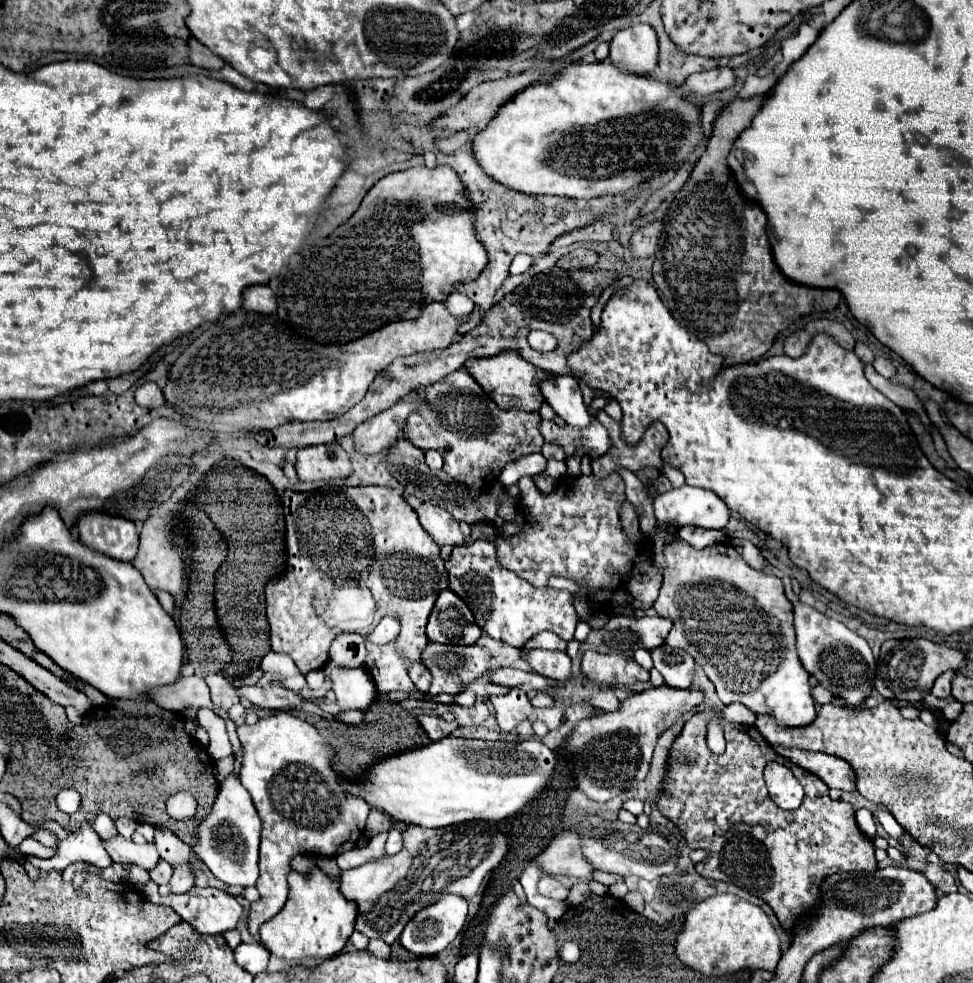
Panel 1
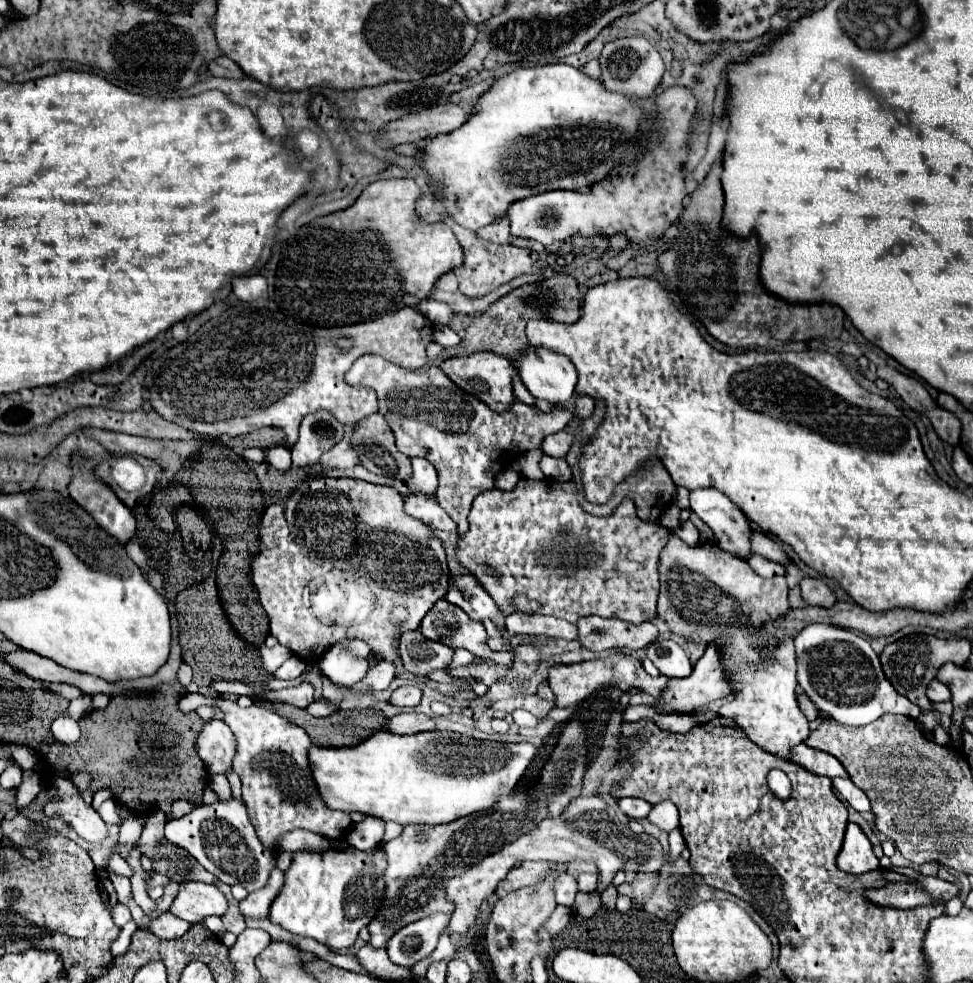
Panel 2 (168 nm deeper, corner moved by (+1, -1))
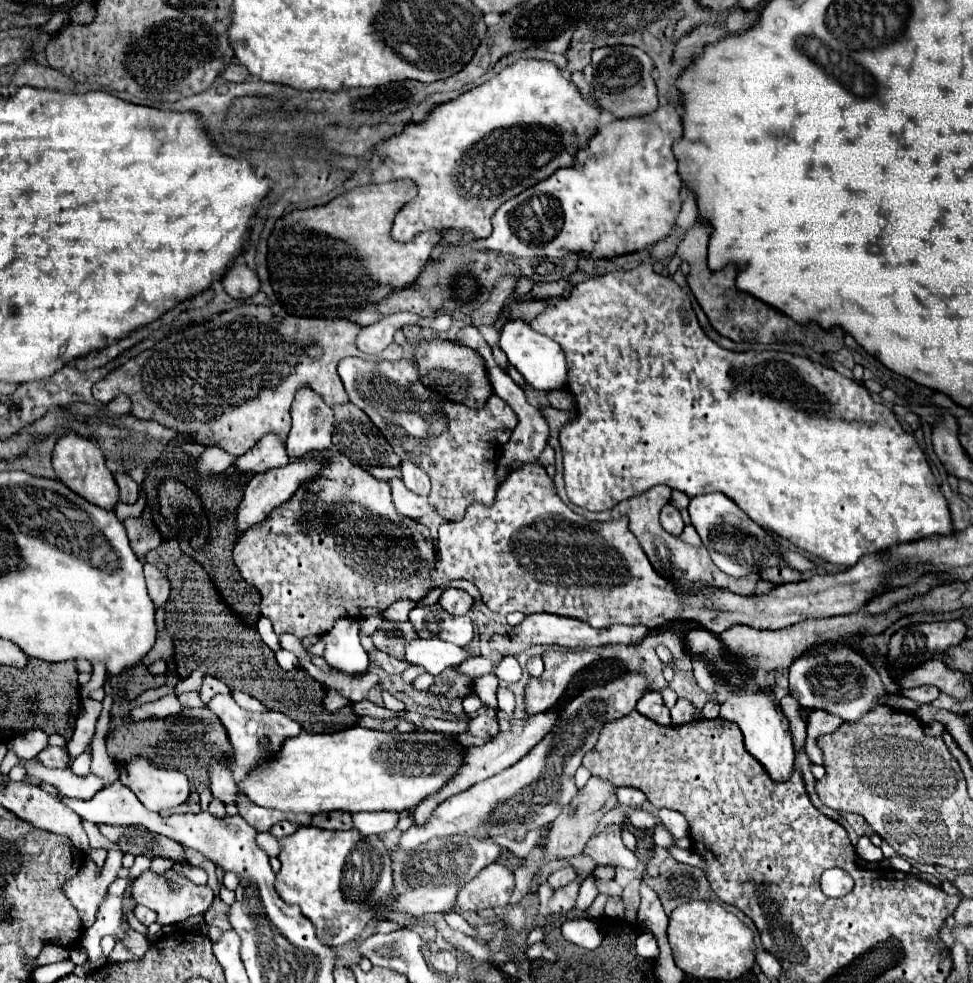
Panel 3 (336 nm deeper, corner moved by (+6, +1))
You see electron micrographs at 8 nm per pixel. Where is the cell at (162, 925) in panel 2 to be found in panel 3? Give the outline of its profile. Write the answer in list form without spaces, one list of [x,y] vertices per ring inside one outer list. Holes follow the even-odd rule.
[[[120,849],[108,850],[102,874],[96,874],[96,864],[88,858],[84,862],[84,866],[80,868],[80,872],[72,880],[68,880],[68,884],[64,888],[66,898],[78,910],[82,920],[86,920],[86,928],[94,924],[102,894],[118,878],[123,856]]]

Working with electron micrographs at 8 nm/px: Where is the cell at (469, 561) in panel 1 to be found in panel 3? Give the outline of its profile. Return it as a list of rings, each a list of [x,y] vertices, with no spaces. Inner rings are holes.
[[[450,588],[450,590],[444,590],[442,596],[440,596],[440,602],[438,602],[446,612],[454,614],[454,616],[464,616],[470,612],[470,608],[474,606],[474,598],[466,592],[466,590],[456,590],[456,588]]]

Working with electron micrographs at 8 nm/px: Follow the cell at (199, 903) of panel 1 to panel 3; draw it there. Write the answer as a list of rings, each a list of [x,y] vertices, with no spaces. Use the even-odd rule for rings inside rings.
[[[168,870],[164,874],[154,874],[154,872],[140,874],[132,884],[132,894],[138,904],[144,904],[144,906],[156,910],[156,914],[158,914],[156,922],[162,926],[178,924],[194,914],[206,912],[214,900],[214,890],[210,886],[198,886],[172,870]]]

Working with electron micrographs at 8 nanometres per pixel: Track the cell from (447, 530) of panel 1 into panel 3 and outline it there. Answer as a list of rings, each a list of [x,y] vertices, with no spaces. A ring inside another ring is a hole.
[[[390,480],[390,488],[392,488],[392,502],[402,516],[420,520],[422,516],[436,512],[436,508],[430,504],[428,496],[410,492],[402,480]]]

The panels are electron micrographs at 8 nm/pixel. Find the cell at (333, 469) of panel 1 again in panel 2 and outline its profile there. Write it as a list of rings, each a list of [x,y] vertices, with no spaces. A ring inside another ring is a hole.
[[[315,412],[303,418],[299,426],[299,440],[291,448],[293,466],[305,468],[319,464],[323,452],[331,450],[345,434],[345,426],[327,412]]]

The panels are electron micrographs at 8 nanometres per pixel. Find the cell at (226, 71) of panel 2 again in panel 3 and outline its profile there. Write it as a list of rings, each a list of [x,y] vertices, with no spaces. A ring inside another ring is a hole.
[[[230,64],[230,66],[226,66],[226,70],[222,72],[222,78],[224,78],[224,80],[230,80],[230,82],[244,82],[244,80],[248,78],[248,72],[246,72],[246,68],[242,68],[242,66],[238,66],[238,64]]]

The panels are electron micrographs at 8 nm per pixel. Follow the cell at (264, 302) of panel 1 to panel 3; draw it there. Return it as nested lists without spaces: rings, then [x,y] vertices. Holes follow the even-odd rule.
[[[234,264],[234,268],[230,268],[230,272],[222,278],[222,286],[236,300],[246,300],[260,292],[258,274],[246,264]]]

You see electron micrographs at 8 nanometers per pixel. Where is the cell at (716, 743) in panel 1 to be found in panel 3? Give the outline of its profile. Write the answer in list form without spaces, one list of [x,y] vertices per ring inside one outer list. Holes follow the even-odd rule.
[[[650,690],[648,694],[644,694],[644,696],[638,700],[636,710],[638,710],[640,714],[644,714],[646,718],[656,720],[656,722],[660,722],[660,724],[664,724],[664,726],[670,724],[670,710],[664,706],[662,698],[660,698],[658,692],[654,692],[654,690]]]

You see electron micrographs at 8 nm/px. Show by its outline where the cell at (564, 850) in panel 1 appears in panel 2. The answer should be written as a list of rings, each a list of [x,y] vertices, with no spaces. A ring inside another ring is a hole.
[[[541,860],[541,862],[523,862],[521,866],[511,868],[509,874],[507,874],[507,878],[503,882],[499,882],[495,894],[499,898],[503,898],[509,892],[515,892],[515,890],[519,890],[523,886],[537,884],[539,880],[543,880],[551,872],[549,866],[551,866],[551,862],[543,862]]]

